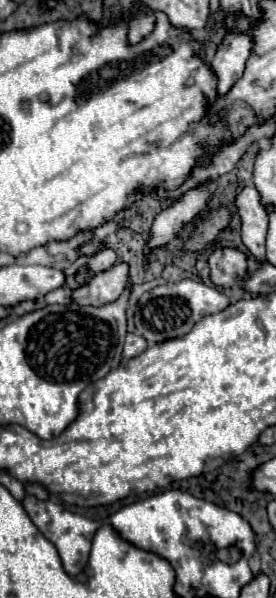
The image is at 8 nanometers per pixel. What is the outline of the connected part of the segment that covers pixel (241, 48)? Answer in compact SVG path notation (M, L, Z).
M228 30L218 46L218 52L212 60L212 68L218 76L218 94L226 94L236 78L244 74L244 62L252 50L252 42L246 34L236 34Z

